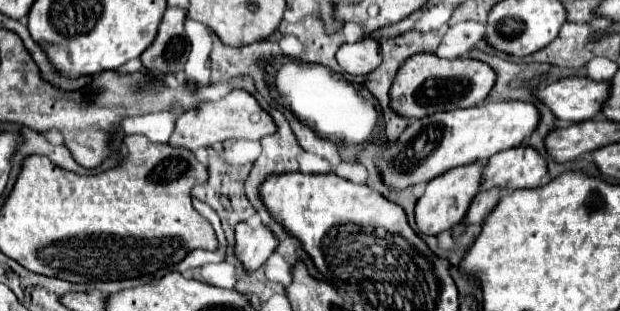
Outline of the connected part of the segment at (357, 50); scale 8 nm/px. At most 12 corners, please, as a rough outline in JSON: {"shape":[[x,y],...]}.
{"shape":[[379,41],[345,43],[337,63],[349,75],[369,75],[381,65]]}

